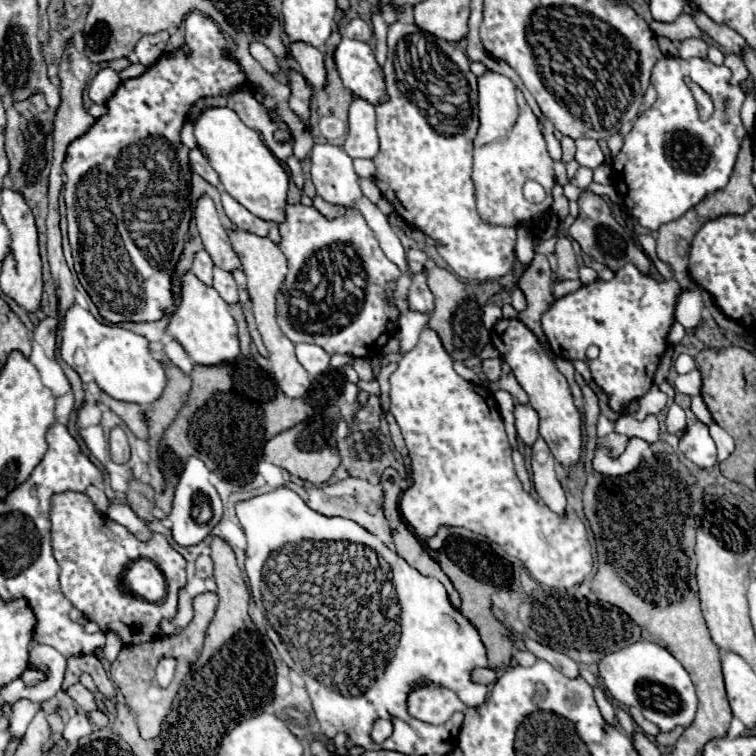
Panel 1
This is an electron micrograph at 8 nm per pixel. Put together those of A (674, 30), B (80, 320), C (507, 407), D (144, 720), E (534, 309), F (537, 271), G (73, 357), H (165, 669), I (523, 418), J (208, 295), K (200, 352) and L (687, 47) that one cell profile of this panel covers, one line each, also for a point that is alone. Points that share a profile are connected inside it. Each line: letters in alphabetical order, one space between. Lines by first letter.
A
B G
C
D
E F
H
I
J K
L

